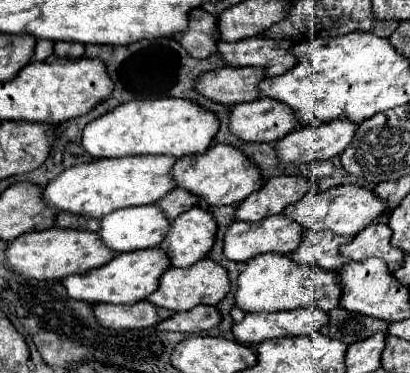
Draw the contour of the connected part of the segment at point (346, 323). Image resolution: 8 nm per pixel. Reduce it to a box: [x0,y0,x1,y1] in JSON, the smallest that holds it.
[324,308,388,344]

